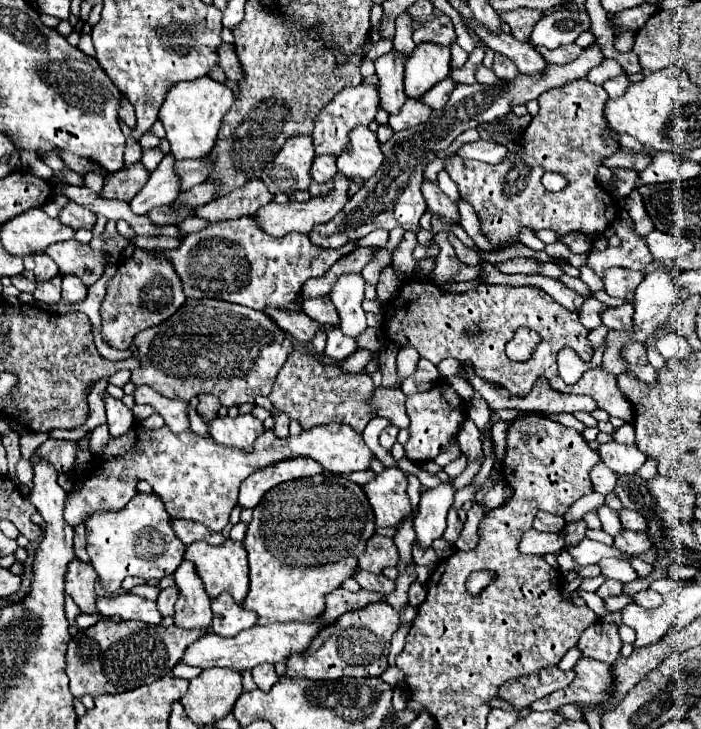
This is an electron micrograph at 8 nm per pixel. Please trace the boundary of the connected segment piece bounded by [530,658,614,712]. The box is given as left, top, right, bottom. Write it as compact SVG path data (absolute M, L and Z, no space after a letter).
M580 658L574 666L576 678L574 682L564 688L556 690L550 696L544 696L536 702L532 702L532 710L544 712L544 710L556 710L564 704L590 704L590 706L600 706L612 698L614 692L614 674L612 666L588 658Z

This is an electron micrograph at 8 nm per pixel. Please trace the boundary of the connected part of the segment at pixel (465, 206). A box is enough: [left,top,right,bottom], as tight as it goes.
[458,200,492,252]

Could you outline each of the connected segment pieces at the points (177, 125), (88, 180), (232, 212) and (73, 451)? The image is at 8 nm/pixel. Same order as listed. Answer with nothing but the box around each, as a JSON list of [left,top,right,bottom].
[[158,76,236,160],[83,172,104,193],[196,180,272,222],[38,438,78,474]]

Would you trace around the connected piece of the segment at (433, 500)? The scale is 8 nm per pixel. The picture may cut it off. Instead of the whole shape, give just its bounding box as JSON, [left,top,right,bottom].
[414,484,454,550]

